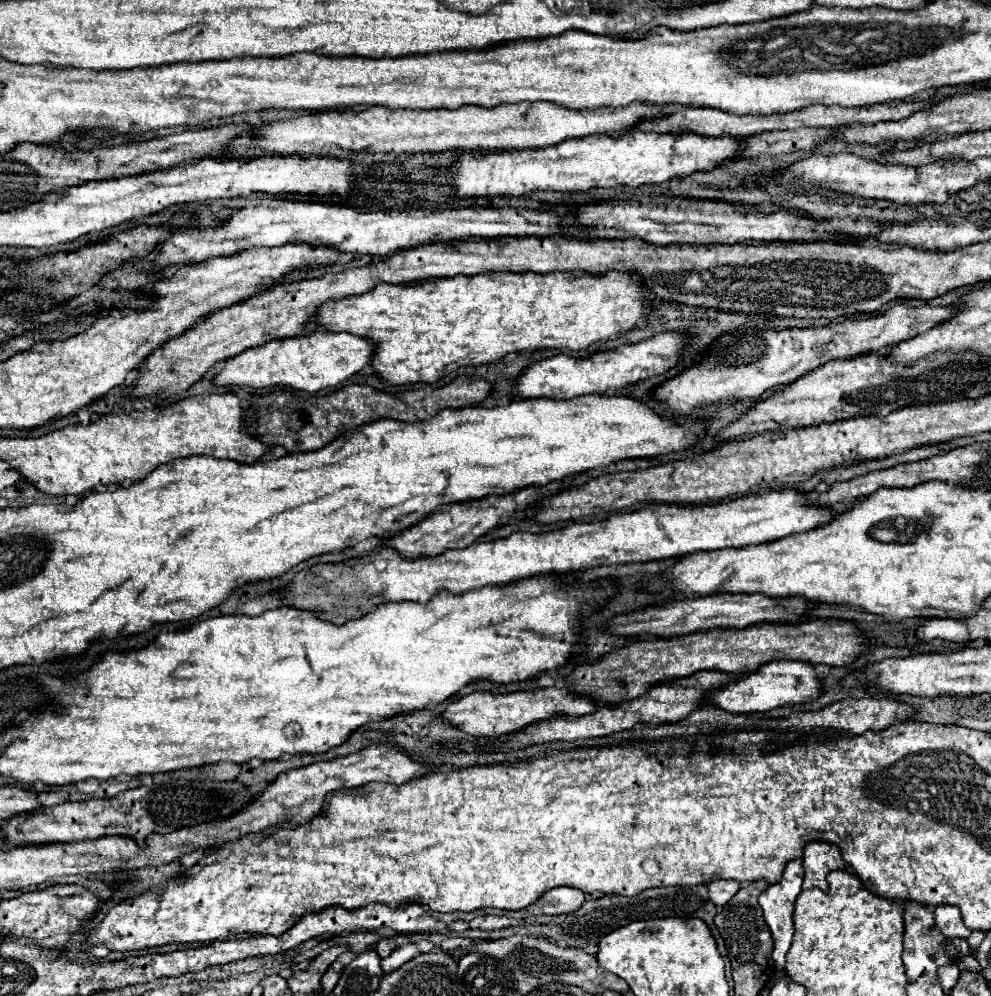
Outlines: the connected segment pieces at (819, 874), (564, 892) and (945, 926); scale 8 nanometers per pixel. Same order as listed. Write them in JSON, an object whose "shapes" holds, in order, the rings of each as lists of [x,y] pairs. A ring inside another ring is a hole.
{"shapes":[[[[812,841],[804,847],[804,889],[818,887],[822,891],[828,891],[826,875],[830,871],[846,869],[846,863],[840,855],[840,849],[832,843],[824,841]]],[[[556,887],[544,893],[536,903],[528,905],[518,913],[508,913],[510,917],[538,917],[538,915],[562,915],[572,913],[584,903],[584,893],[574,887]]],[[[940,905],[934,909],[936,915],[936,925],[938,929],[948,937],[948,939],[968,939],[972,931],[968,931],[968,927],[964,927],[960,909],[954,905]]]]}

